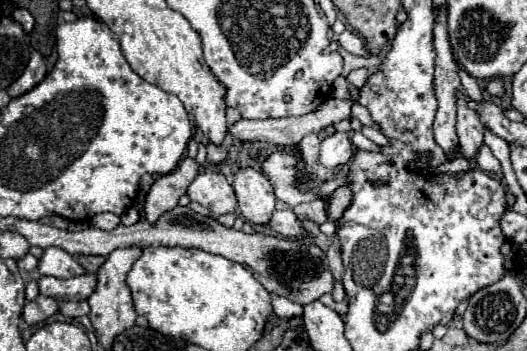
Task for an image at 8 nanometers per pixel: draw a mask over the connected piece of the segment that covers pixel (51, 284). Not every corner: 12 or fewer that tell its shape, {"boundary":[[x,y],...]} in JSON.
{"boundary":[[40,277],[42,295],[58,303],[88,299],[96,277]]}

